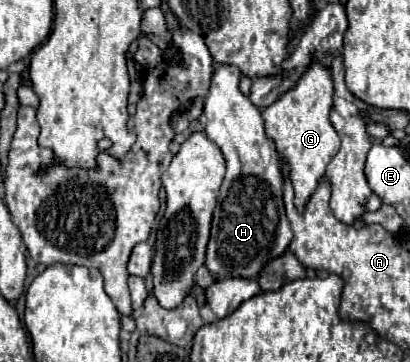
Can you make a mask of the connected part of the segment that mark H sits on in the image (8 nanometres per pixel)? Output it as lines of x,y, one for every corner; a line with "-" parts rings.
219,65
211,75
211,89
205,99
207,137
223,151
227,173
213,213
211,239
207,245
207,269
215,279
235,275
255,279
267,259
287,251
291,241
289,221
283,207
279,153
265,135
261,111
239,89
241,71
235,65

